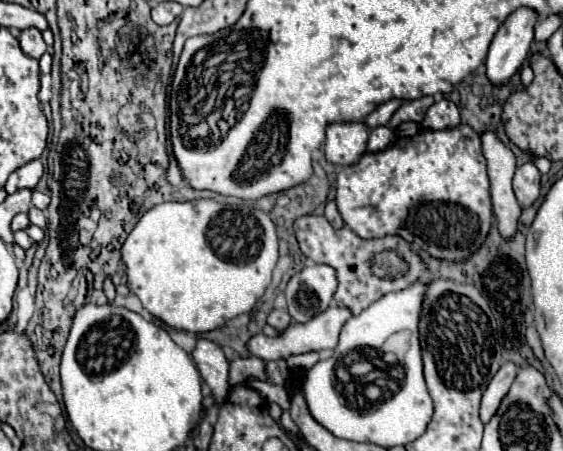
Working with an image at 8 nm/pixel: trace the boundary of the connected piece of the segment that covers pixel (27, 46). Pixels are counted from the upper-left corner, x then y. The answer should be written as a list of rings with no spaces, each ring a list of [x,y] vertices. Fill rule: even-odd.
[[[33,27],[21,31],[19,43],[21,43],[23,53],[29,55],[29,57],[33,57],[33,59],[39,59],[45,53],[45,49],[47,49],[47,45],[45,45],[45,41],[41,37],[41,31],[33,29]]]

